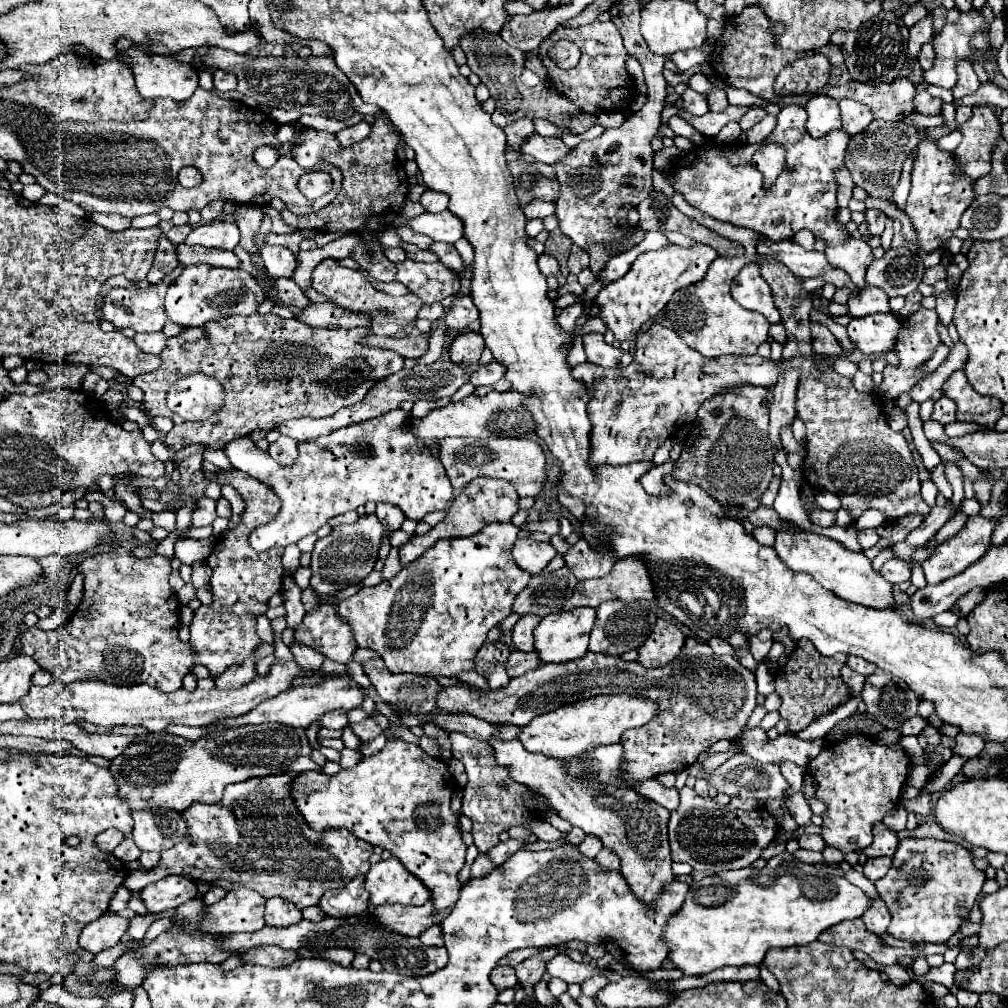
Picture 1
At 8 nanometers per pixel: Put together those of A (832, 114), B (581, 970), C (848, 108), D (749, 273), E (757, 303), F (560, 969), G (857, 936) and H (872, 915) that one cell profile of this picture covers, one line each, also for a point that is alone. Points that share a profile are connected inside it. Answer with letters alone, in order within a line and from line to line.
A
B F
C
D E
G
H

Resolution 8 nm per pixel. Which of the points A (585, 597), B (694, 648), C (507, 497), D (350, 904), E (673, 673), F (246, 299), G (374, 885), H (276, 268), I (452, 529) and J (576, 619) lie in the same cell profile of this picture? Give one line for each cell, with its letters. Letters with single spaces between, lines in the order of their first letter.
A
B E
C I
D
F
G
H
J

